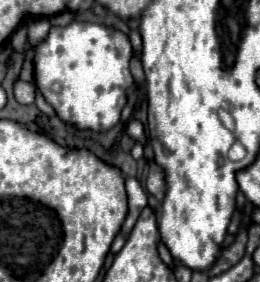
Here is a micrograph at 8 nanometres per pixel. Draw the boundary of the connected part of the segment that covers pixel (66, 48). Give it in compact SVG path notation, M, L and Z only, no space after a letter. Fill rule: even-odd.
M72 22L64 28L54 26L46 42L36 48L34 76L42 96L64 122L80 130L104 132L120 120L126 104L126 90L134 84L130 58L132 46L122 32L100 24ZM56 82L62 86L58 94L52 92L52 84Z

